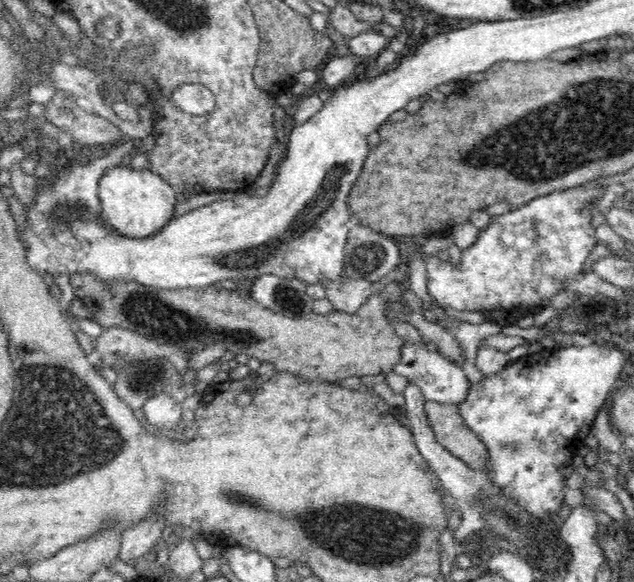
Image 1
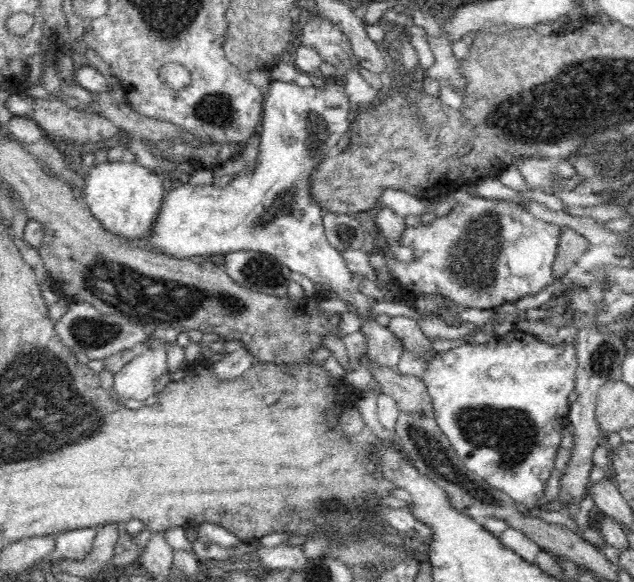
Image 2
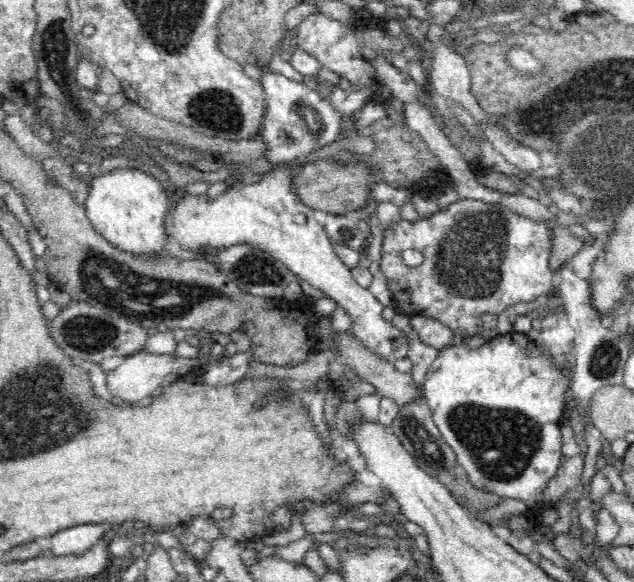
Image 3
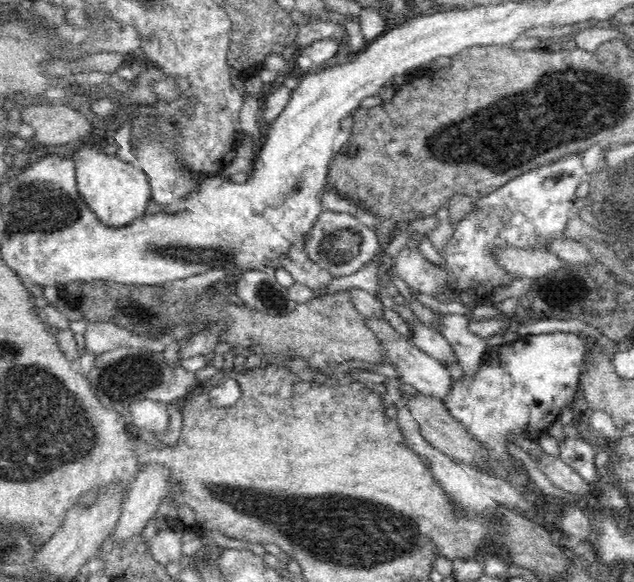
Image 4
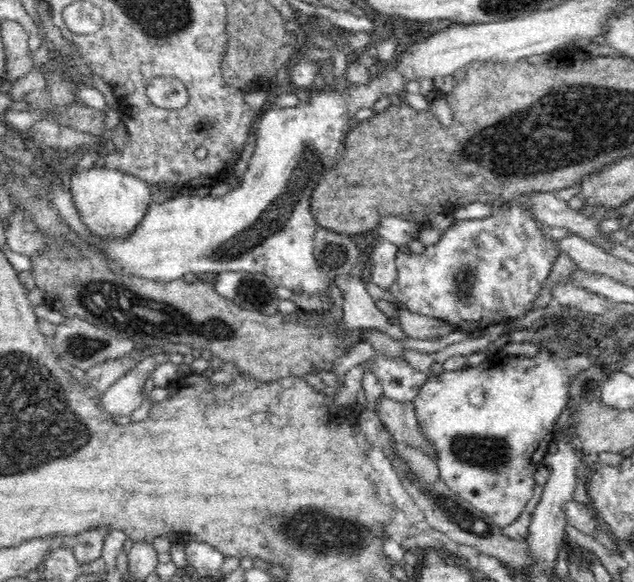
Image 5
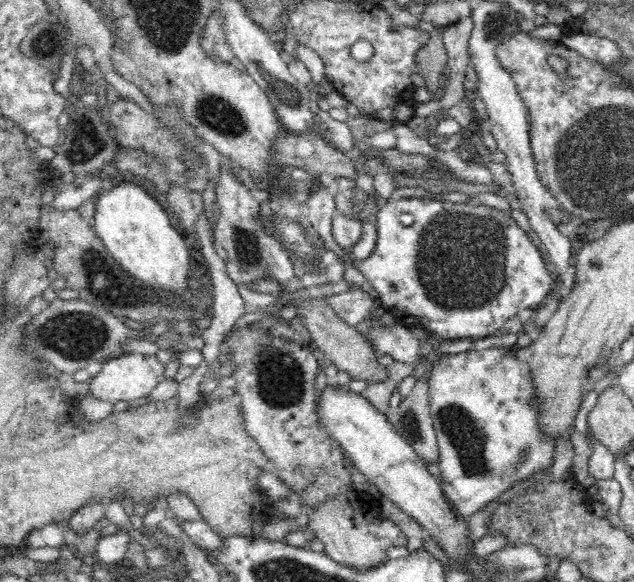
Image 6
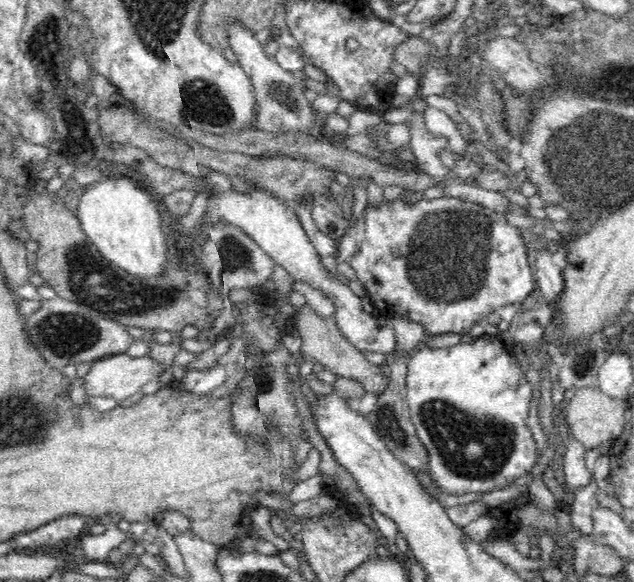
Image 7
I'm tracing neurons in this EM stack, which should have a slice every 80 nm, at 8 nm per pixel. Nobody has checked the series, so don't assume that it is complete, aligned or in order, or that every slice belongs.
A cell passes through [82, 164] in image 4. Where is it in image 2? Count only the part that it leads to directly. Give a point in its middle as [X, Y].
[125, 197]

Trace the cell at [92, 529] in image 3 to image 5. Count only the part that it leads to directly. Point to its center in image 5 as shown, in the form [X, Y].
[60, 568]

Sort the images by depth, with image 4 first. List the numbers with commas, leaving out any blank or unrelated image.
4, 1, 5, 2, 3, 7, 6

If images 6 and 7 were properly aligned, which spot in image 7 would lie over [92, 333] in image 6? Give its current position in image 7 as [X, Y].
[77, 333]

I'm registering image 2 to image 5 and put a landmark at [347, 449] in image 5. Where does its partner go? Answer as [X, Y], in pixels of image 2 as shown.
[364, 428]

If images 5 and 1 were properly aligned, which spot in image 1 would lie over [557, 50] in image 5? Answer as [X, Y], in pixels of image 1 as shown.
[583, 44]

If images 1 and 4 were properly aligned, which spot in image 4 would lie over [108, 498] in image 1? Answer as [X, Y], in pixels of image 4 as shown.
[91, 495]

